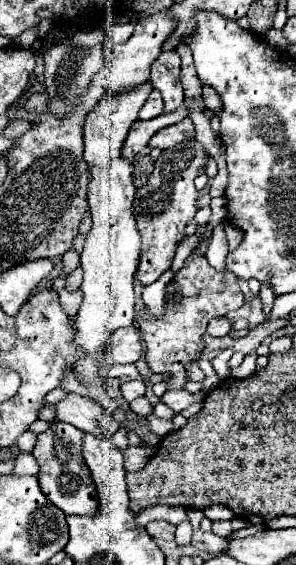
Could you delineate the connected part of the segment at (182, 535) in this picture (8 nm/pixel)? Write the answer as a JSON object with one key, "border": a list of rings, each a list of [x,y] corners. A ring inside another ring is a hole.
{"border":[[[184,521],[184,523],[176,525],[176,537],[174,537],[174,541],[178,545],[188,545],[190,539],[192,539],[192,527],[190,527],[190,523]]]}

